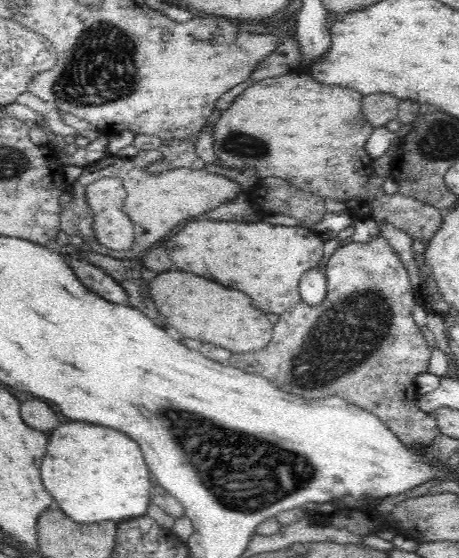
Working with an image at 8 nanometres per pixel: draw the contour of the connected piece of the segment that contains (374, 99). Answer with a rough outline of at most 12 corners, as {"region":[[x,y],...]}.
{"region":[[369,94],[362,113],[373,128],[398,115],[400,100],[391,94]]}

